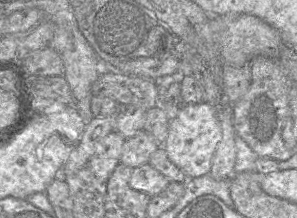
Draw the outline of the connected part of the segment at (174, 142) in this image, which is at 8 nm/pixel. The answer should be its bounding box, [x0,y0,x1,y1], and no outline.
[161,102,222,178]

